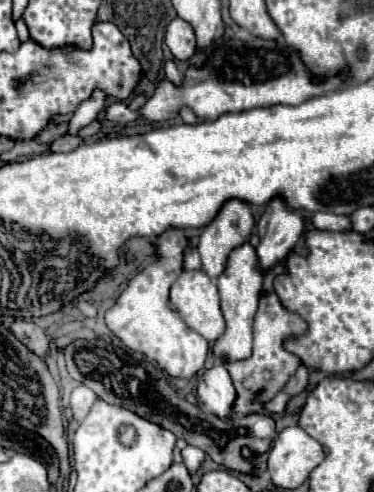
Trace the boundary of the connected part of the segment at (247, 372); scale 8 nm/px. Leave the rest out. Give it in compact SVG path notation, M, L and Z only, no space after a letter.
M272 293L268 297L260 297L258 313L254 317L252 357L246 361L238 361L238 363L226 363L226 369L230 371L230 377L238 391L238 401L234 403L236 413L260 413L264 409L264 405L296 373L300 361L292 353L286 353L286 349L282 349L282 341L286 337L296 337L298 333L304 333L304 331L306 331L306 323L296 313L282 309L282 303L278 301L276 293Z

